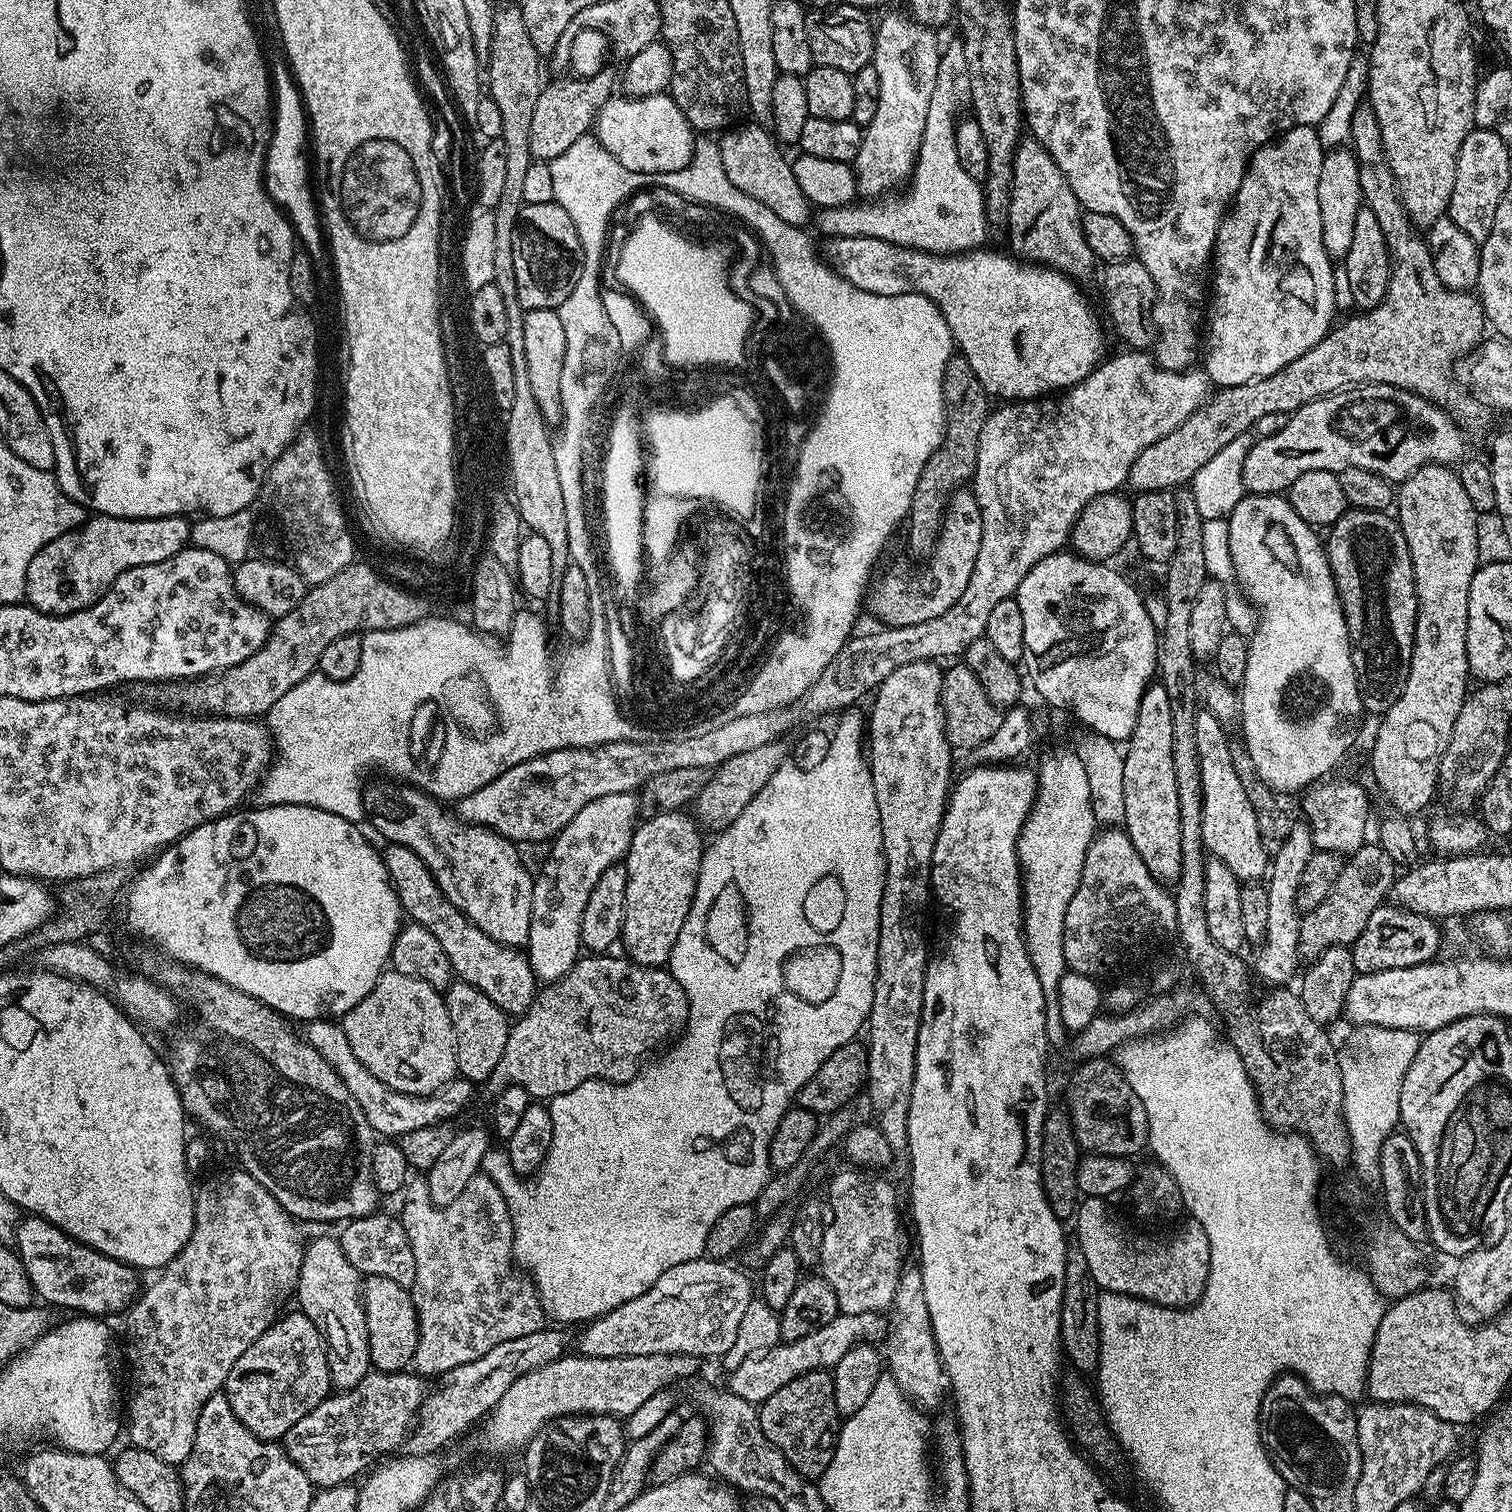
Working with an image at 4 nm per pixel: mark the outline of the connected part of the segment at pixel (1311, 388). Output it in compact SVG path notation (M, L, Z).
M1367 102L1356 104L1350 147L1360 163L1358 182L1363 203L1374 210L1386 238L1392 265L1388 293L1377 308L1361 311L1356 314L1360 316L1350 317L1345 324L1337 323L1318 346L1306 350L1302 358L1294 358L1290 366L1282 366L1278 374L1213 391L1178 430L1170 430L1166 438L1158 438L1158 442L1146 446L1146 450L1138 454L1128 471L1127 487L1132 488L1133 493L1179 489L1191 482L1194 474L1198 474L1222 446L1233 438L1251 433L1258 418L1266 414L1288 416L1310 402L1346 388L1389 384L1407 392L1417 392L1441 406L1448 406L1455 398L1456 392L1452 389L1454 361L1461 354L1473 351L1485 335L1486 317L1479 295L1450 290L1442 278L1438 278L1432 249L1409 220L1404 203L1400 201L1396 179L1386 162L1382 130L1378 130L1378 118Z

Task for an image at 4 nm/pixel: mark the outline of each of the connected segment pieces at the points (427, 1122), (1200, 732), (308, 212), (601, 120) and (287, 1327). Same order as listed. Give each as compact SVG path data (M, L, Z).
M313 1020L307 1025L306 1039L308 1044L322 1054L322 1058L330 1064L333 1070L346 1082L346 1090L354 1094L354 1102L362 1106L362 1114L366 1114L366 1122L370 1122L373 1133L384 1138L398 1138L410 1130L422 1130L426 1126L434 1126L455 1121L456 1115L472 1100L473 1081L454 1078L448 1084L432 1093L431 1096L407 1096L374 1078L350 1050L350 1042L346 1042L346 1034L339 1023L327 1020Z
M1197 711L1194 718L1194 742L1198 745L1198 766L1202 774L1202 838L1205 849L1215 859L1222 861L1237 880L1256 882L1269 871L1270 853L1263 848L1258 836L1257 819L1245 791L1242 790L1241 779L1237 777L1237 771L1234 770L1229 750L1230 738L1227 738L1224 732L1226 732L1225 724L1219 721L1212 712Z
M287 59L276 64L276 72L278 72L276 80L280 84L278 90L280 100L274 102L276 112L270 112L270 128L266 130L268 142L266 142L266 154L262 166L264 188L272 196L273 202L280 205L286 213L303 250L316 258L321 255L317 249L316 220L312 218L312 207L309 207L308 196L303 185L304 162L300 156L300 151L306 147L306 109L294 83Z
M668 94L652 96L652 108L636 108L636 96L628 95L628 108L620 108L620 116L612 116L612 108L604 104L596 115L594 135L626 170L646 174L654 174L657 170L673 172L682 170L692 161L694 130Z
M299 1310L279 1320L269 1324L246 1354L234 1362L222 1389L238 1422L258 1438L273 1442L284 1437L294 1422L306 1418L333 1391L324 1343L314 1322Z

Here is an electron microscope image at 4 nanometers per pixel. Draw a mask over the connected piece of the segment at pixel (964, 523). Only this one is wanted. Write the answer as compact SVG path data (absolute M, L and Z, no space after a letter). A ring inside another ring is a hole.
M971 490L955 492L944 511L936 549L921 567L925 568L913 580L888 572L877 584L875 581L866 592L866 612L890 628L914 626L918 622L930 622L930 618L938 618L938 614L946 614L946 610L962 598L966 585L970 583L978 546L982 546L982 510L978 510L976 495Z

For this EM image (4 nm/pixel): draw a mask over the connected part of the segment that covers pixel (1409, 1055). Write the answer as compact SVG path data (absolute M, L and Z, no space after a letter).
M1357 1027L1345 1052L1339 1053L1344 1095L1344 1122L1348 1125L1348 1137L1352 1139L1352 1156L1356 1160L1355 1175L1361 1181L1380 1179L1380 1151L1382 1142L1400 1124L1400 1091L1406 1070L1418 1054L1422 1039L1419 1032L1407 1032L1401 1028Z

